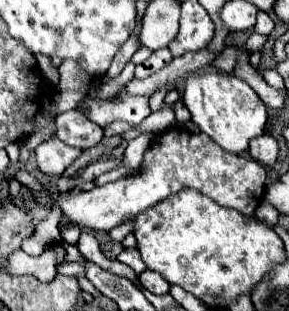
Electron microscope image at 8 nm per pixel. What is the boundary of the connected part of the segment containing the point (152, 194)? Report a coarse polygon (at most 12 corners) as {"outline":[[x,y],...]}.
{"outline":[[162,132],[136,176],[60,192],[76,226],[124,218],[194,188],[254,214],[266,170],[206,134]]}

